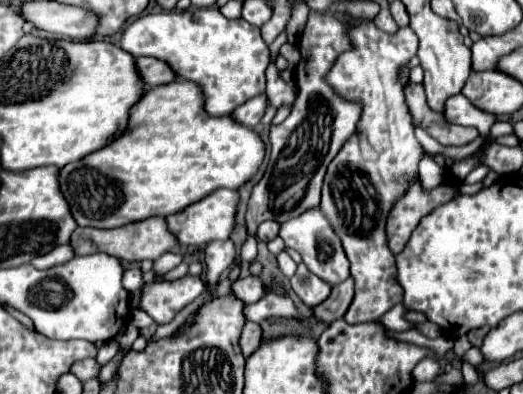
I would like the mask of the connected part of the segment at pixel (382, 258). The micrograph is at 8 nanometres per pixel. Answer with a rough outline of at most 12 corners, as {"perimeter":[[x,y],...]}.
{"perimeter":[[363,20],[325,76],[363,106],[321,212],[351,262],[347,324],[403,300],[387,218],[423,150],[401,68],[411,28]]}

